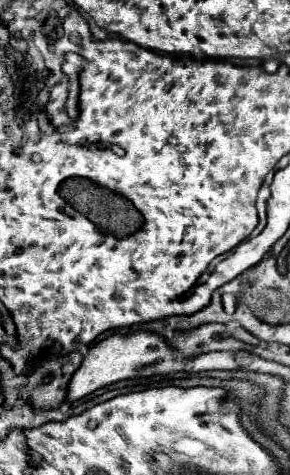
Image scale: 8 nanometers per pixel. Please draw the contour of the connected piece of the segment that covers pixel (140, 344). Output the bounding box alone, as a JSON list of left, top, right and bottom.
[67,332,207,402]

